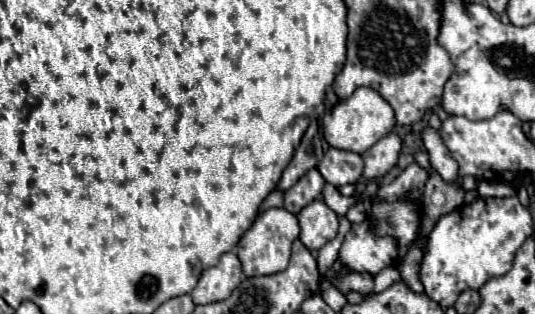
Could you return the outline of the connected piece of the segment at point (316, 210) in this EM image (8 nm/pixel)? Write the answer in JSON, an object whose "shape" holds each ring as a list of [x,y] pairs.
{"shape":[[[322,199],[308,203],[300,211],[298,221],[300,221],[300,229],[302,229],[300,241],[312,253],[316,253],[328,241],[332,241],[338,233],[338,215]]]}

